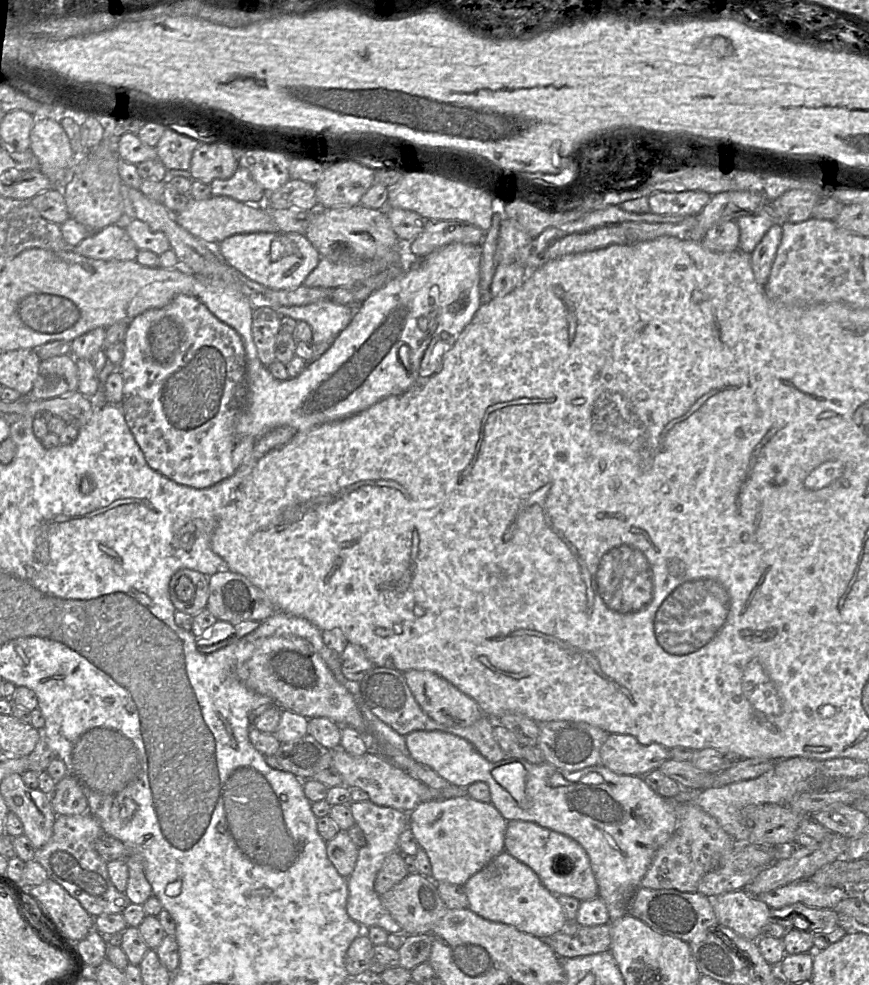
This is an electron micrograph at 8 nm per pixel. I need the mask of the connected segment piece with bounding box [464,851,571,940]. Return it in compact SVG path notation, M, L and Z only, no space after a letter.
M508 852L497 855L464 884L468 908L482 918L511 925L542 940L561 932L569 922L557 895L550 892L537 874Z

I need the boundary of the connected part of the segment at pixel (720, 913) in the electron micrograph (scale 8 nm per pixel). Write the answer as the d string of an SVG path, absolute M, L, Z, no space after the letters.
M746 890L731 891L721 894L713 900L713 909L718 924L732 929L735 933L748 940L757 940L761 937L763 927L769 923L771 908L758 897L749 894Z

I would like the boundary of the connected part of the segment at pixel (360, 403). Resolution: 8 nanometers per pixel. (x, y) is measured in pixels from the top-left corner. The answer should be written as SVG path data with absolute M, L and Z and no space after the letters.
M450 243L446 246L435 250L431 254L420 258L412 264L412 266L401 276L393 279L381 289L373 293L366 301L359 305L355 309L355 314L352 321L345 328L339 336L335 339L330 348L315 361L307 362L307 366L304 371L295 378L289 378L287 380L278 380L274 378L269 372L268 368L263 365L260 361L257 349L253 340L252 335L252 313L254 308L249 302L248 298L243 294L243 292L237 286L234 280L234 268L232 268L228 263L226 263L220 255L216 252L214 256L208 256L203 262L203 269L199 274L195 274L195 296L206 305L209 311L218 318L221 322L227 324L233 328L242 338L243 345L246 353L246 377L247 377L247 395L246 395L246 410L247 410L247 429L254 437L260 437L266 432L280 427L289 426L293 428L296 432L304 432L311 428L345 419L352 415L358 414L377 402L381 401L392 395L401 395L407 390L409 390L416 382L422 381L436 371L439 370L442 361L453 345L455 344L457 338L464 330L464 328L471 322L475 314L479 310L483 297L480 291L480 267L481 267L481 247L480 245L467 244L467 243Z

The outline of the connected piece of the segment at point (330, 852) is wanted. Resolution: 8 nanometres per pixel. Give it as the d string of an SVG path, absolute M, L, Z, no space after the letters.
M340 831L328 842L326 852L337 872L348 878L358 859L359 847L351 840L347 831Z

